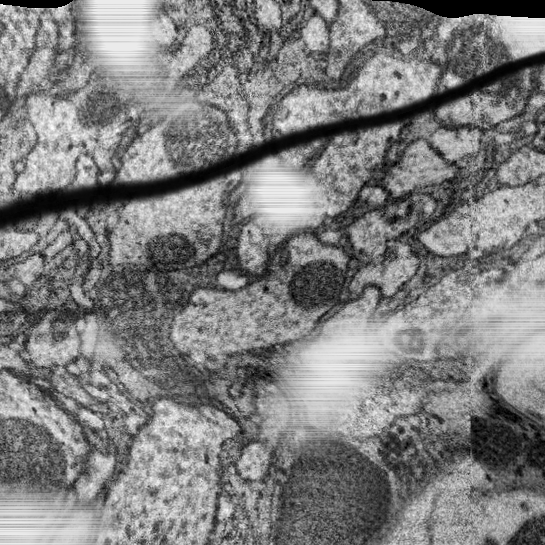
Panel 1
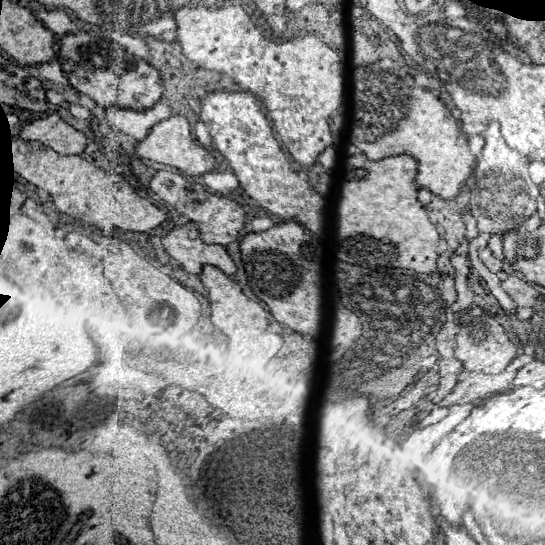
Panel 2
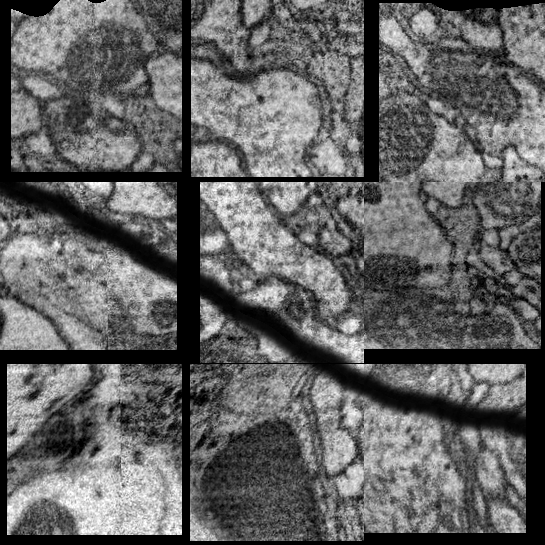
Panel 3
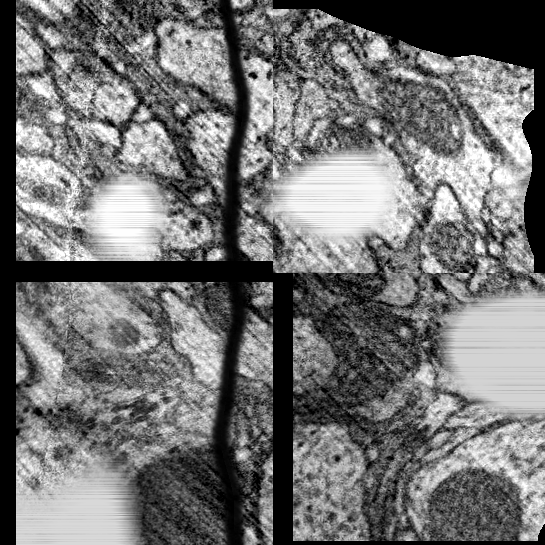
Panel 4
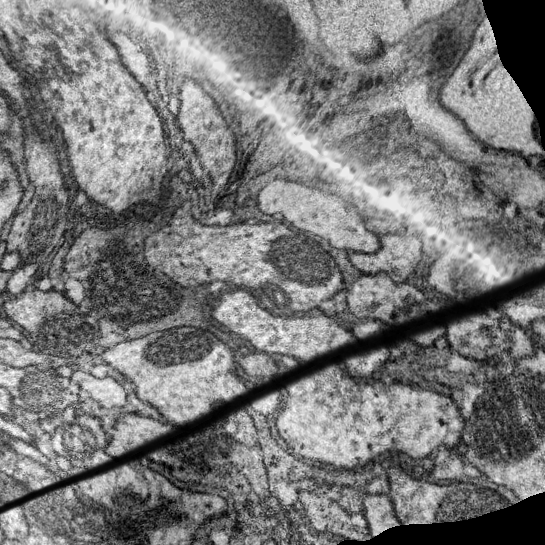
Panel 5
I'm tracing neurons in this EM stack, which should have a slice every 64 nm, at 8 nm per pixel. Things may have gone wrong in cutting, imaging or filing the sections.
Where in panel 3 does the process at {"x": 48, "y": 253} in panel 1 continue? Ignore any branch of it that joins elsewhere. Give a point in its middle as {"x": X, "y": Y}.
{"x": 494, "y": 258}

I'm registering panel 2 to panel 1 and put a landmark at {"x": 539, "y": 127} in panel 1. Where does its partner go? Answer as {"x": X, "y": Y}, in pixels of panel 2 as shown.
{"x": 45, "y": 95}

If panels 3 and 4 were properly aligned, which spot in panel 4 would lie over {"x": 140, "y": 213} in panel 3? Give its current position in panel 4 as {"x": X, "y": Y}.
{"x": 142, "y": 169}

